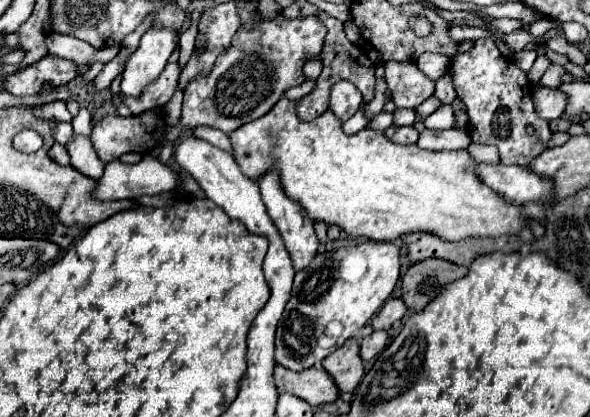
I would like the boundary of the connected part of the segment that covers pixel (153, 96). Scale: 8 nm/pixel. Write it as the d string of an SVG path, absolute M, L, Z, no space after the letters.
M168 63L166 69L164 69L164 73L152 85L148 85L140 97L136 97L136 99L122 97L122 101L130 107L130 111L134 115L142 113L144 109L156 107L156 105L166 105L168 99L176 91L178 75L180 75L180 65L178 63Z

